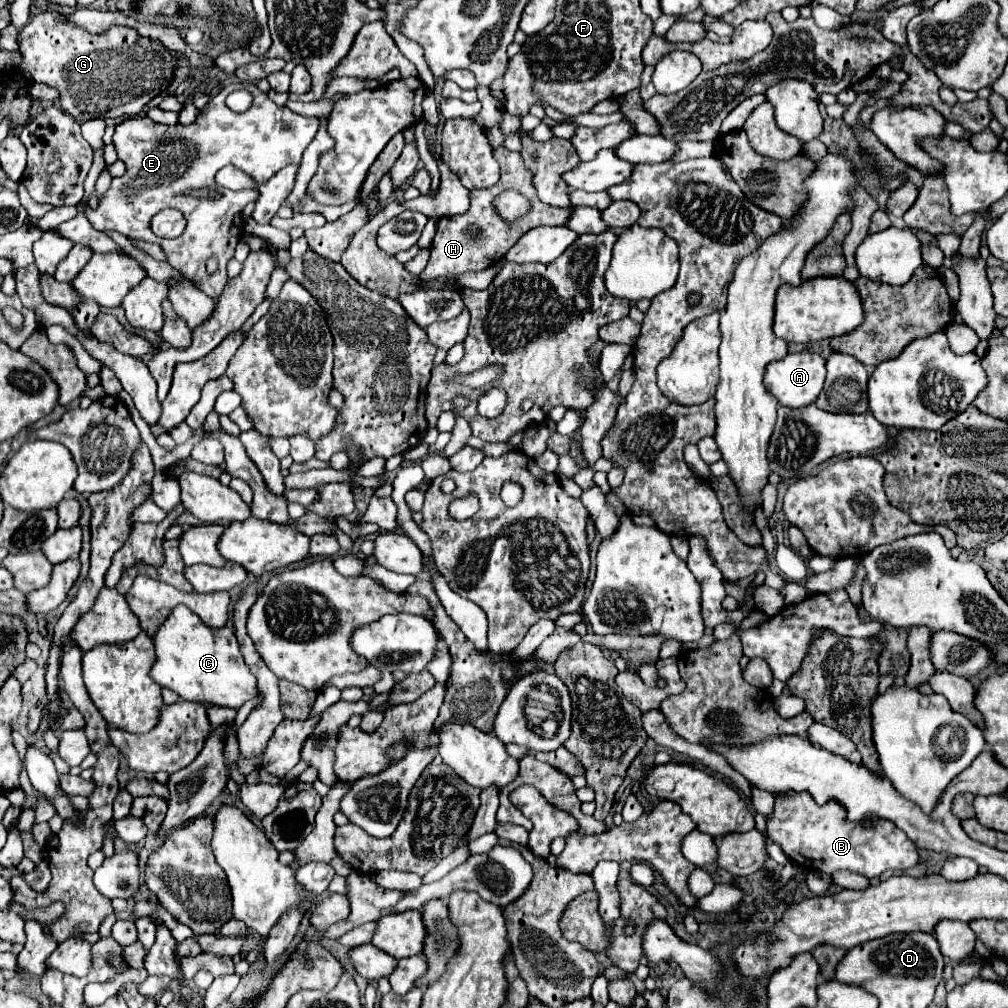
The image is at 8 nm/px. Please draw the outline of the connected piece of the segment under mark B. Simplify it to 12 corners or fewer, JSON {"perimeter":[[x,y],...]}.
{"perimeter":[[807,793],[775,799],[767,831],[811,871],[879,877],[917,865],[891,821],[845,819]]}

